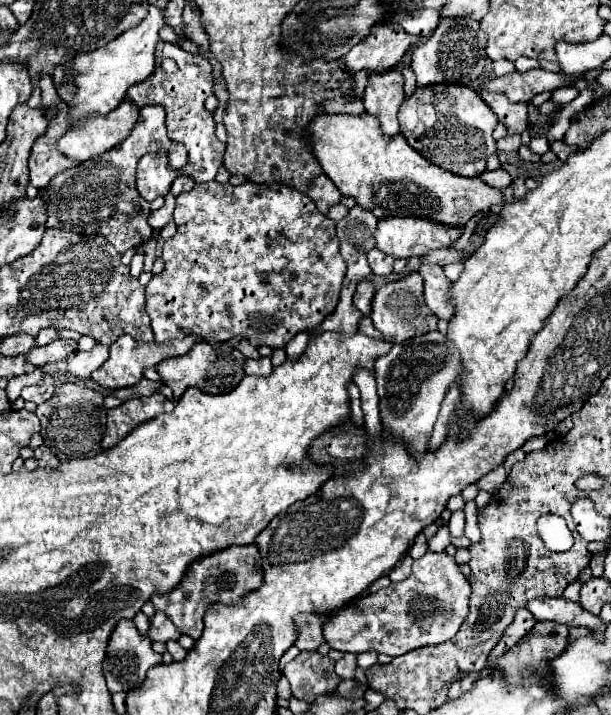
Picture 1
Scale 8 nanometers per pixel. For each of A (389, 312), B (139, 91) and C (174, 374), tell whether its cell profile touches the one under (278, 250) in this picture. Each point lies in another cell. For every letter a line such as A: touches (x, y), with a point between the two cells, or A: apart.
A: apart
B: touches (205, 182)
C: touches (213, 344)

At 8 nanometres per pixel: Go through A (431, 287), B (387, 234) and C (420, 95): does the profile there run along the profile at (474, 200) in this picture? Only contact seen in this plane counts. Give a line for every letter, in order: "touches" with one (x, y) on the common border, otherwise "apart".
A: apart
B: touches (422, 217)
C: touches (433, 162)

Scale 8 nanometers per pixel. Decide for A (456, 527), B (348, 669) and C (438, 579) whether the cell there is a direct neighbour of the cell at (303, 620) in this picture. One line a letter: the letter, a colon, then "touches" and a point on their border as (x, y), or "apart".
A: apart
B: apart
C: touches (323, 632)

